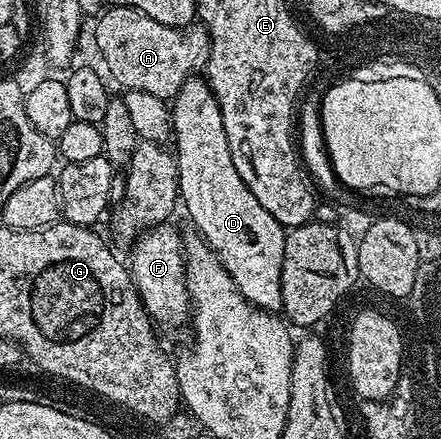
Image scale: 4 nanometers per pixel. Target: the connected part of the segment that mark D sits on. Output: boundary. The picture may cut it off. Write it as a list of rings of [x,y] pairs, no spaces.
[[[192,74],[189,76],[180,86],[178,93],[174,95],[172,101],[172,144],[176,149],[176,159],[178,161],[178,194],[180,204],[183,209],[186,207],[186,212],[190,215],[191,222],[194,223],[193,231],[201,236],[206,241],[207,246],[218,255],[220,262],[224,266],[224,270],[228,270],[232,282],[236,282],[240,294],[244,294],[244,298],[248,298],[248,302],[252,302],[258,308],[264,308],[268,312],[277,313],[282,307],[281,263],[284,262],[284,246],[287,229],[283,228],[280,222],[276,222],[276,218],[272,218],[272,214],[268,214],[268,210],[264,210],[264,206],[260,206],[260,202],[256,202],[252,190],[248,190],[248,186],[244,186],[244,178],[240,178],[240,174],[236,174],[236,162],[232,162],[232,150],[228,150],[228,134],[224,134],[224,120],[220,118],[220,106],[216,102],[214,92],[210,88],[210,83],[201,75]]]

